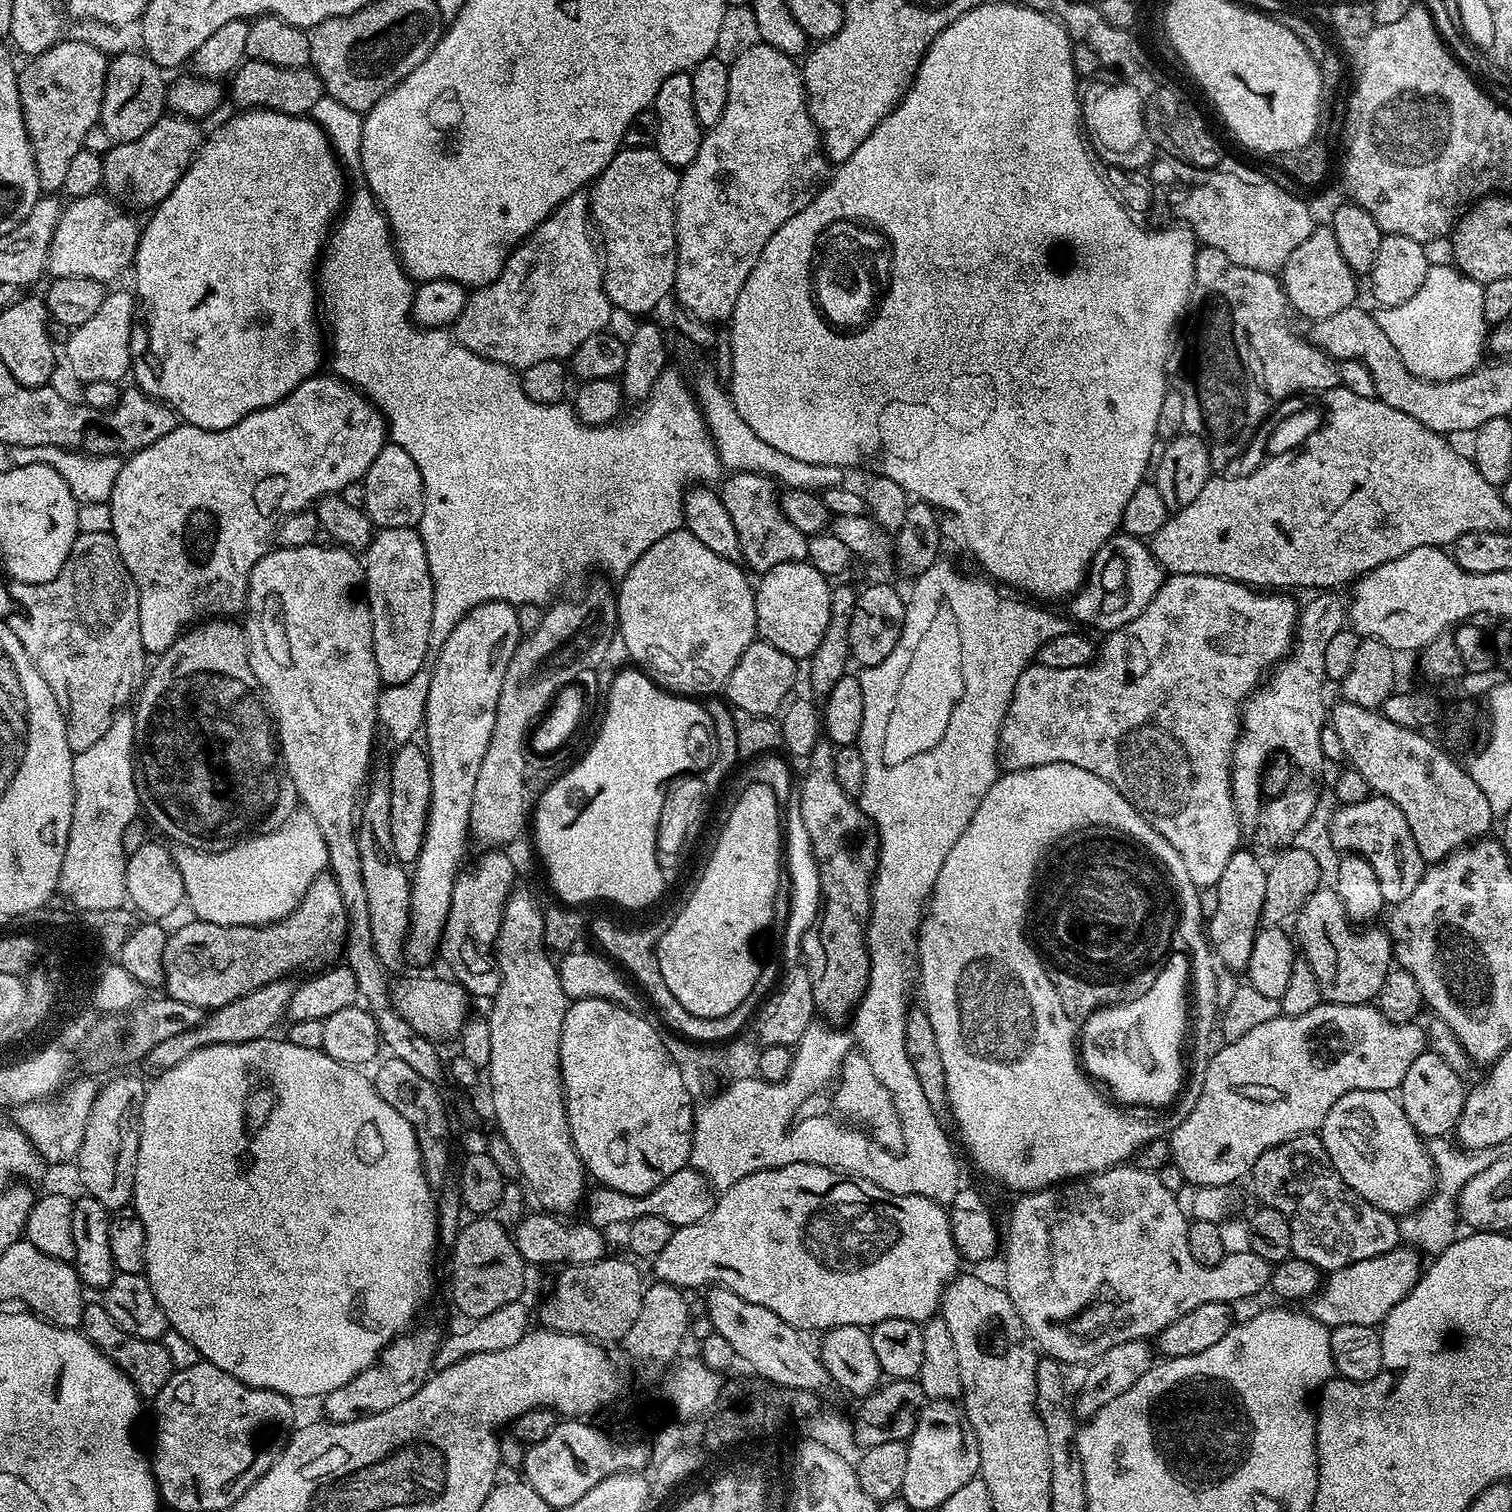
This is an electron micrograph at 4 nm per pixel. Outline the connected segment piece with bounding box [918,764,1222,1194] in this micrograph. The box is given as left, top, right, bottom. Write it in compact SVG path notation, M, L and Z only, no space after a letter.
M1047 764L1027 768L1021 772L1004 772L997 775L994 786L990 786L990 790L986 790L986 798L982 798L982 806L974 810L974 818L970 818L970 826L962 830L962 838L954 842L950 854L946 854L946 862L942 862L942 870L938 870L936 884L926 904L926 915L920 921L918 984L920 980L920 992L924 995L922 1007L930 1018L934 1038L938 1038L938 1050L942 1054L942 1070L946 1070L948 1112L953 1122L956 1123L956 1132L960 1135L960 1140L964 1143L969 1158L976 1163L977 1170L985 1172L992 1180L998 1180L1004 1187L1009 1188L1012 1194L1037 1192L1039 1188L1051 1188L1069 1180L1087 1178L1094 1172L1105 1172L1108 1168L1116 1168L1119 1164L1131 1161L1144 1144L1160 1137L1167 1137L1173 1128L1182 1126L1190 1110L1194 1110L1194 1102L1198 1102L1198 1094L1202 1094L1200 1083L1193 1082L1176 1096L1174 1103L1165 1112L1155 1107L1124 1107L1113 1102L1107 1095L1106 1097L1099 1096L1096 1093L1097 1085L1086 1075L1081 1061L1072 1057L1072 1053L1078 1050L1077 1039L1072 1037L1072 1032L1068 1032L1068 1020L1064 1020L1064 1012L1060 1012L1060 1004L1056 1004L1056 992L1052 992L1048 980L1044 980L1044 972L1040 972L1040 964L1036 964L1036 956L1032 956L1032 952L1028 952L1027 946L1024 945L1024 940L1020 940L1020 908L1024 908L1024 895L1028 889L1028 872L1032 872L1036 852L1044 848L1044 840L1052 840L1056 832L1064 832L1064 828L1072 828L1072 824L1116 824L1116 828L1124 828L1127 832L1132 832L1132 836L1140 836L1140 840L1144 840L1144 844L1148 844L1152 852L1157 852L1158 855L1164 856L1164 860L1168 860L1168 868L1172 868L1175 880L1180 880L1180 896L1184 896L1184 932L1179 939L1182 944L1185 944L1183 947L1191 959L1190 1016L1193 1021L1196 1019L1197 1034L1210 1035L1212 1027L1214 1029L1217 1027L1218 1017L1222 1012L1222 1003L1219 998L1221 973L1218 971L1216 954L1208 942L1206 919L1200 913L1200 893L1196 884L1190 882L1190 874L1186 874L1186 862L1182 862L1178 850L1174 850L1174 846L1170 846L1170 842L1166 842L1166 838L1162 838L1162 834L1158 834L1158 830L1154 830L1154 826L1150 826L1146 818L1142 818L1140 811L1118 789L1110 786L1110 782L1098 778L1098 774L1090 774L1090 770L1082 770L1082 766Z

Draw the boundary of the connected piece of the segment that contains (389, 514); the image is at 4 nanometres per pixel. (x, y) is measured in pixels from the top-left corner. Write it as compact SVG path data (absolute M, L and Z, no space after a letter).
M385 443L383 450L370 462L362 481L364 486L363 509L377 529L416 528L424 513L424 483L414 458L402 446Z

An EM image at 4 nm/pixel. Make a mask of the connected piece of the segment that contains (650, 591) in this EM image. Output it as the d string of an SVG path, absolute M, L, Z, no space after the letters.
M687 530L666 534L666 538L658 538L658 542L628 568L619 581L620 588L618 584L615 589L618 639L626 646L629 657L641 664L637 664L641 669L657 672L652 674L661 681L668 680L667 691L689 698L719 693L727 685L730 670L738 666L738 658L742 658L746 646L758 636L756 594L753 581L748 581L747 575L740 564L718 558L714 550L698 542Z

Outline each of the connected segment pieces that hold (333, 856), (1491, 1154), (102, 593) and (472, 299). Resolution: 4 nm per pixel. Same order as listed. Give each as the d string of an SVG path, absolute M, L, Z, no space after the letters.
M313 542L306 546L294 546L293 548L273 547L260 561L252 568L248 575L248 602L246 605L246 615L242 620L244 636L248 640L248 657L250 658L250 670L254 670L254 678L258 678L260 691L266 697L270 705L271 715L274 717L274 728L278 733L278 751L282 757L282 767L288 774L288 779L292 782L292 787L296 789L296 795L303 811L310 814L310 818L315 822L316 828L320 831L320 837L326 842L328 851L328 868L330 874L336 879L336 885L342 898L342 906L346 906L348 914L348 934L344 943L344 952L346 953L346 966L354 974L358 982L358 1000L363 1007L368 1009L368 1013L376 1020L376 1025L380 1031L380 1038L385 1049L389 1048L391 1055L395 1059L409 1064L422 1078L436 1082L439 1081L440 1074L443 1075L444 1068L441 1062L440 1052L435 1043L427 1040L424 1036L419 1036L413 1032L408 1022L402 1019L396 1013L390 997L390 980L387 980L386 969L380 965L378 954L374 950L374 938L370 934L370 910L366 906L366 886L362 886L362 858L358 858L358 842L356 841L356 821L358 819L358 801L362 796L362 789L370 775L370 763L372 758L372 738L376 732L378 734L378 721L376 718L376 701L382 691L378 666L374 658L374 646L372 645L372 615L368 609L366 599L366 589L364 587L364 565L361 557L355 551L339 546L327 548L321 542Z
M1429 1136L1426 1144L1428 1152L1435 1165L1435 1184L1432 1196L1417 1210L1403 1215L1398 1221L1401 1243L1416 1248L1417 1251L1430 1256L1437 1256L1446 1247L1459 1239L1460 1219L1457 1210L1457 1200L1462 1188L1475 1174L1480 1174L1497 1160L1498 1152L1494 1148L1471 1149L1461 1148L1455 1143L1448 1143L1445 1137Z
M80 532L66 558L65 564L52 581L42 582L41 584L12 582L8 584L8 593L12 596L12 603L15 608L15 611L6 621L8 627L16 635L18 642L22 642L22 650L26 650L30 662L34 662L38 674L42 674L42 678L46 678L46 686L50 686L50 690L64 715L66 738L70 750L74 754L87 750L90 746L94 746L94 742L98 742L98 738L102 738L102 734L106 734L106 730L110 730L110 722L116 717L116 713L127 705L124 703L128 699L130 699L129 701L133 699L138 685L146 675L146 664L144 668L146 653L142 646L142 634L138 630L138 590L134 578L130 578L130 570L126 570L126 566L122 562L116 539L113 538L111 532Z
M581 190L570 198L566 198L566 202L562 202L558 205L558 207L524 239L524 243L517 244L516 247L512 249L512 253L508 255L508 261L504 263L504 268L498 274L498 278L494 278L494 282L490 282L486 286L475 289L475 291L469 295L466 306L462 310L462 314L456 319L454 335L458 343L462 346L466 346L466 350L470 350L490 362L504 364L506 367L513 370L523 370L530 366L535 366L538 362L564 360L565 358L571 357L572 352L578 350L578 346L582 346L582 342L586 342L586 338L590 338L590 334L598 334L609 327L608 323L611 322L612 315L614 315L614 309L604 289L602 252L598 247L597 241L594 239L594 228L590 223L590 196L587 191Z

